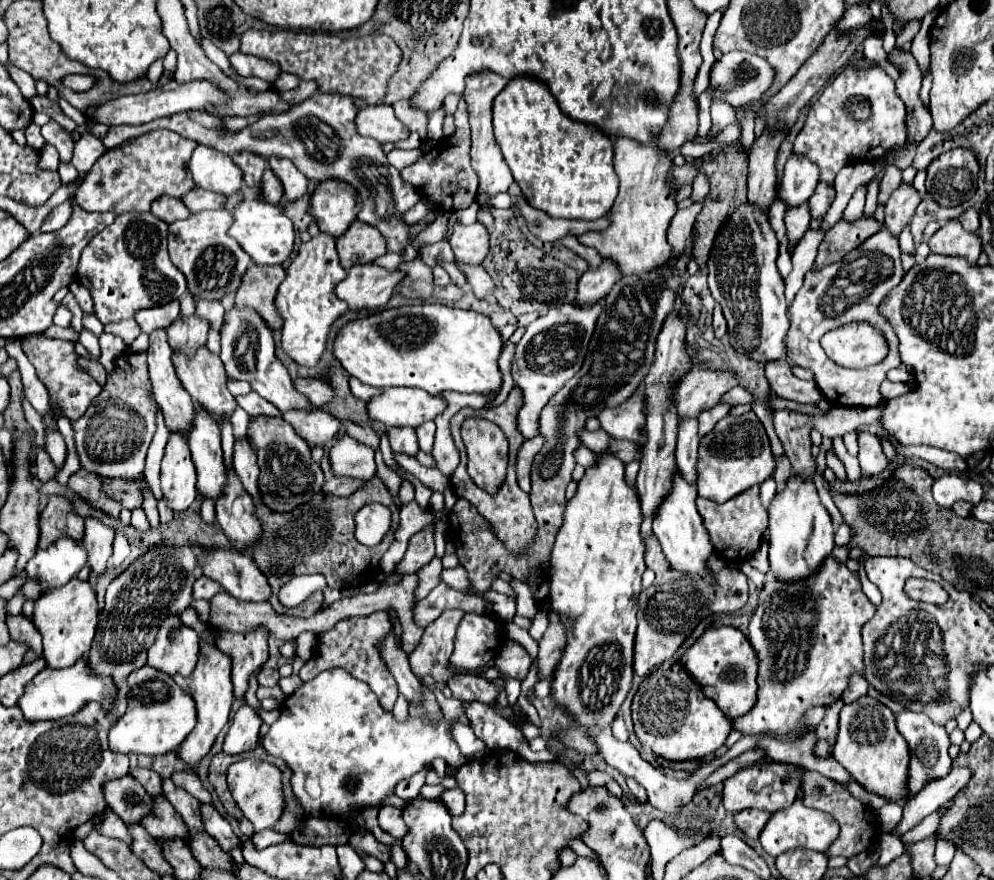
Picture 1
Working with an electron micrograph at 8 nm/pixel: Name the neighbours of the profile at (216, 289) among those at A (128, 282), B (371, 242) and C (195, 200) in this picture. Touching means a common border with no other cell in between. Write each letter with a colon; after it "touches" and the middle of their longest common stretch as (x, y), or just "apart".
A: touches (172, 261)
B: apart
C: touches (206, 209)

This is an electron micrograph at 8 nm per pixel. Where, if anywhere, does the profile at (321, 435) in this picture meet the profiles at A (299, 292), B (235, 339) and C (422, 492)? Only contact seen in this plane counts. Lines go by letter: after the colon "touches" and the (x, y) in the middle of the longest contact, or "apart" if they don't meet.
A: apart
B: touches (297, 409)
C: apart

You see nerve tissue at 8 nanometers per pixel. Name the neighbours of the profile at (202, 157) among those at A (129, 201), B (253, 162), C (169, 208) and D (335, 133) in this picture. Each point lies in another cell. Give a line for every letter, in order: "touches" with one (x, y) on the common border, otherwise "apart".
A: touches (187, 168)
B: touches (238, 168)
C: apart
D: touches (214, 149)

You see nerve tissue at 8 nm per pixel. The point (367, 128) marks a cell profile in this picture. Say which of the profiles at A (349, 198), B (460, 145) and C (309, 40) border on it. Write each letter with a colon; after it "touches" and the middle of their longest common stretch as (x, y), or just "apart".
A: apart
B: apart
C: touches (373, 104)

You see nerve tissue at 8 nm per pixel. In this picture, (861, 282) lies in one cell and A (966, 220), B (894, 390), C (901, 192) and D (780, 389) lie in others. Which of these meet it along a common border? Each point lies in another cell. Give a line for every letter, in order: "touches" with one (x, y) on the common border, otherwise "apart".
A: apart
B: touches (879, 388)
C: touches (891, 232)
D: touches (818, 388)

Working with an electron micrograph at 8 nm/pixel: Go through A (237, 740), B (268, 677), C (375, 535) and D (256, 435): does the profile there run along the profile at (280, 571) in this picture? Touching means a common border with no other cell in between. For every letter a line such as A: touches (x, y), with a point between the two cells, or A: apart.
A: apart
B: apart
C: touches (354, 522)
D: touches (290, 510)

